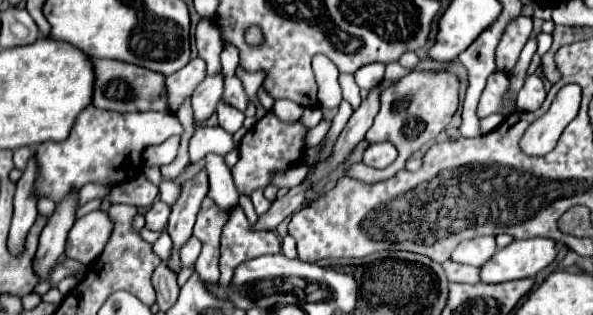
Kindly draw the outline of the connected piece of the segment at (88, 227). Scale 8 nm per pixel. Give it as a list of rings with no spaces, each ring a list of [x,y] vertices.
[[[91,211],[89,215],[75,221],[69,231],[65,255],[77,259],[85,265],[91,265],[99,253],[103,251],[109,235],[111,235],[111,221],[103,211]]]

